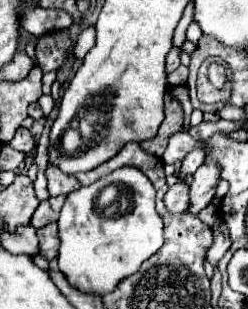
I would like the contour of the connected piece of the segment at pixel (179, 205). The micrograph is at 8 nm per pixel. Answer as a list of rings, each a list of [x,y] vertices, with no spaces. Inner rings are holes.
[[[178,180],[168,192],[166,192],[166,208],[172,214],[184,212],[188,208],[188,184],[184,180]]]

